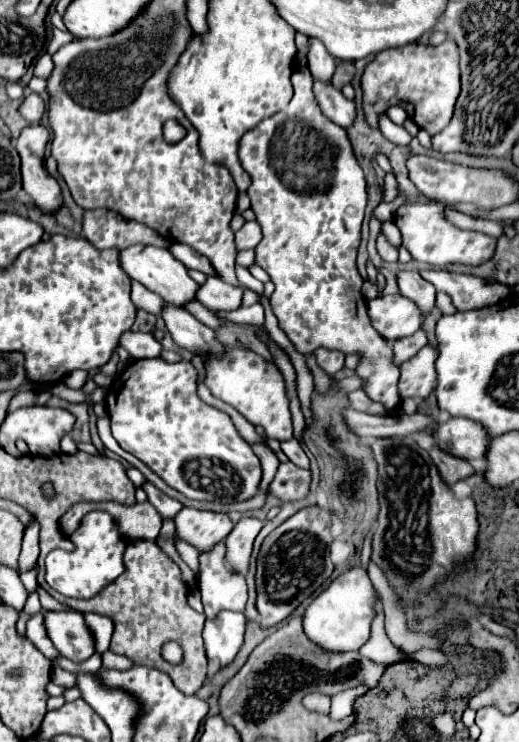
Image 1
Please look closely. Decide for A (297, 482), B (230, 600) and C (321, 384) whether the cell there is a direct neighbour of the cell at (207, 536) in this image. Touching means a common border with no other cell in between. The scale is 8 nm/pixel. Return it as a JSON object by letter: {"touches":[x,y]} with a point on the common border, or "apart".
{"A":"apart","B":{"touches":[213,548]},"C":"apart"}

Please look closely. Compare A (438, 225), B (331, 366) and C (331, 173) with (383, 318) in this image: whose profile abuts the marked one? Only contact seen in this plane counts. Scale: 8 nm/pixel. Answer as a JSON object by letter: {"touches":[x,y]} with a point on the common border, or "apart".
{"A":"apart","B":"apart","C":{"touches":[373,326]}}

